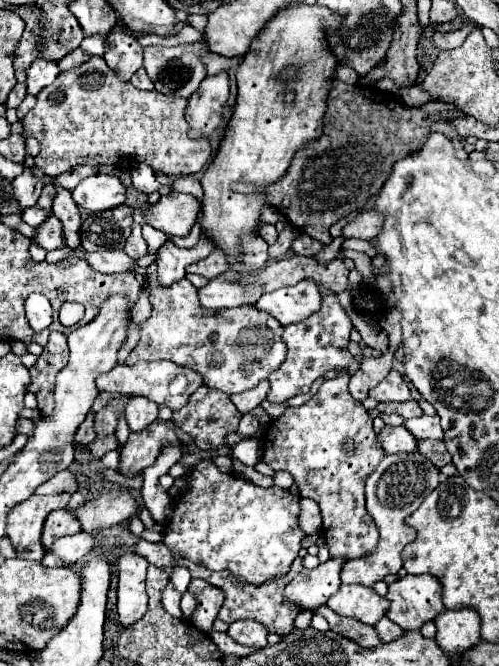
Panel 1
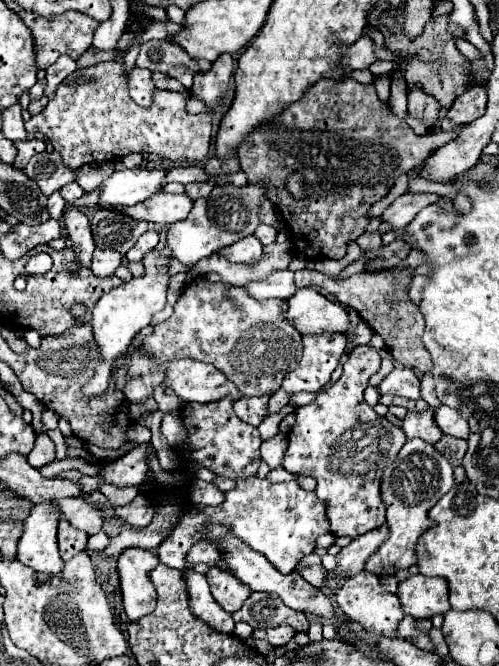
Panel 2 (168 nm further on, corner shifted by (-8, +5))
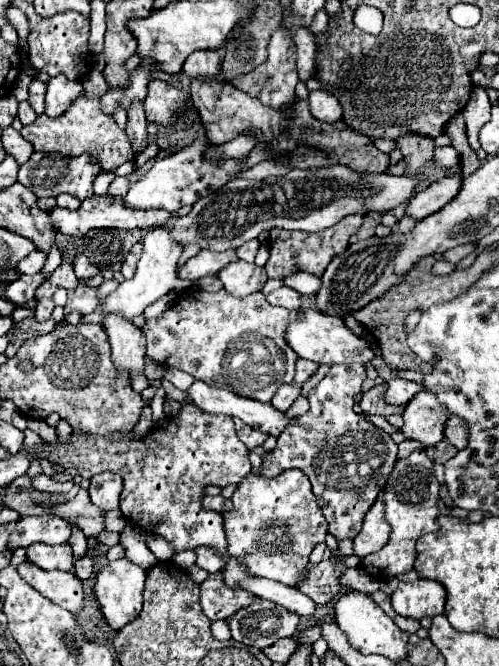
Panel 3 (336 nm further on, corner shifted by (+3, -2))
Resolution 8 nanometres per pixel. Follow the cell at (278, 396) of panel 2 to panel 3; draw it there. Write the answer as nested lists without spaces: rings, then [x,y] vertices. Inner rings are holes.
[[[290,383],[290,385],[282,385],[282,387],[276,391],[276,395],[272,397],[270,403],[276,405],[278,411],[288,411],[298,397],[300,397],[300,387],[296,387],[296,385]]]

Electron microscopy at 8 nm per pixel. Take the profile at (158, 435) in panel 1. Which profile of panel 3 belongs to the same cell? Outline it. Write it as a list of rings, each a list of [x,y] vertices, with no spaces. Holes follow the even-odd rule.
[[[100,473],[90,479],[90,499],[100,509],[116,509],[122,491],[122,477],[116,473]]]

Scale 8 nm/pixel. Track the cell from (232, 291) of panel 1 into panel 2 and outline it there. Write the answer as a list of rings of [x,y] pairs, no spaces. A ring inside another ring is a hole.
[[[283,270],[271,274],[263,282],[249,282],[245,290],[255,298],[255,300],[267,300],[267,298],[279,298],[287,300],[297,292],[297,286],[293,282],[293,272]]]

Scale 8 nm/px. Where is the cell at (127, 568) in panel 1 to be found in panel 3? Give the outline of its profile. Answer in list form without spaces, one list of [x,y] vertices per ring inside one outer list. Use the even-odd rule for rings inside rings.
[[[122,557],[116,561],[110,561],[96,577],[96,599],[100,603],[100,609],[112,629],[122,629],[124,625],[132,623],[140,611],[142,611],[142,591],[144,591],[144,581],[146,581],[146,569],[132,563],[130,559]]]

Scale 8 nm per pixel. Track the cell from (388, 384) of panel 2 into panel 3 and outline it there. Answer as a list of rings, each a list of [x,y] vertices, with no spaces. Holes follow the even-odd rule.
[[[390,379],[386,383],[384,401],[390,405],[408,405],[408,399],[412,399],[420,389],[422,389],[422,385],[418,385],[418,383],[404,381],[404,379]]]

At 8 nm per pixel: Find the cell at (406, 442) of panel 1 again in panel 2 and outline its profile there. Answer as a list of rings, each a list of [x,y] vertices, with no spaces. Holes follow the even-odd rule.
[[[427,408],[425,412],[407,412],[401,428],[409,440],[421,438],[429,444],[435,444],[443,436],[443,432],[435,424],[435,408]]]

